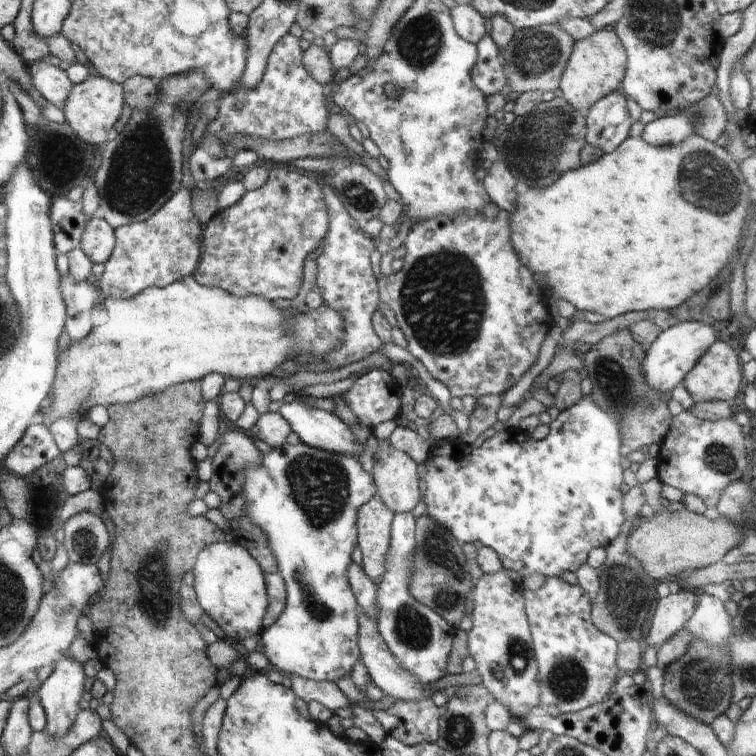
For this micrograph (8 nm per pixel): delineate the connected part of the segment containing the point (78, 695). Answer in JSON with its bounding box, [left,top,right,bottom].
[37,653,88,738]

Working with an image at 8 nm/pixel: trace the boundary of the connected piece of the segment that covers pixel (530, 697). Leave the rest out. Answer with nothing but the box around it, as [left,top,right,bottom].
[468,568,540,717]

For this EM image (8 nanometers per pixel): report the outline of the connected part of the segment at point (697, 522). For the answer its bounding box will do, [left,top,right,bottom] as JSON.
[626,478,742,582]

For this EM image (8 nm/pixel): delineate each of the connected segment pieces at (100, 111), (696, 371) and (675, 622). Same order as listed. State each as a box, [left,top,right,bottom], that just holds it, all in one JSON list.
[[64,75,126,144],[684,339,742,404],[643,588,698,646]]

